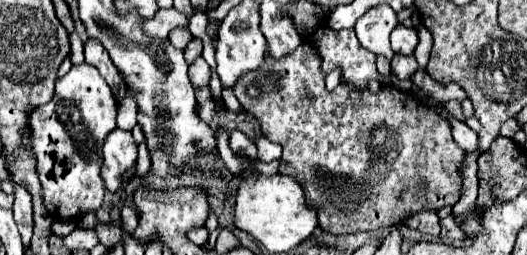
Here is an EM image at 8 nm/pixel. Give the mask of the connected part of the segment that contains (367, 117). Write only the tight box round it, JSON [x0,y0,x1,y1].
[234,43,466,235]

